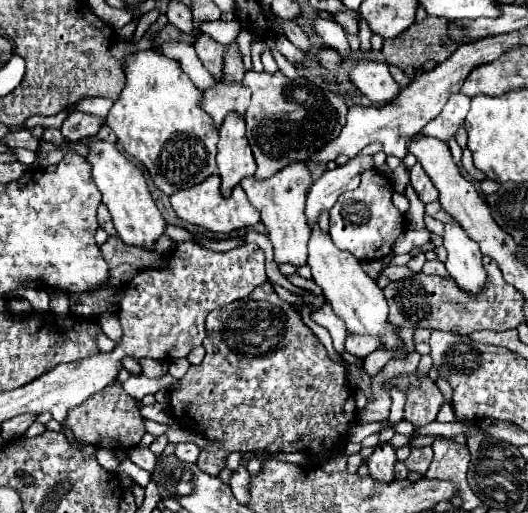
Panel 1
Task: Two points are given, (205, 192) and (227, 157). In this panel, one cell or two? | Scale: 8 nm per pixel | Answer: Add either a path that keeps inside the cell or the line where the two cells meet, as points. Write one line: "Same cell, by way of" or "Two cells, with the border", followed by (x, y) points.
Two cells, with the border (217, 174), (219, 174), (221, 179), (220, 191), (224, 197), (229, 198), (232, 191), (240, 184)

